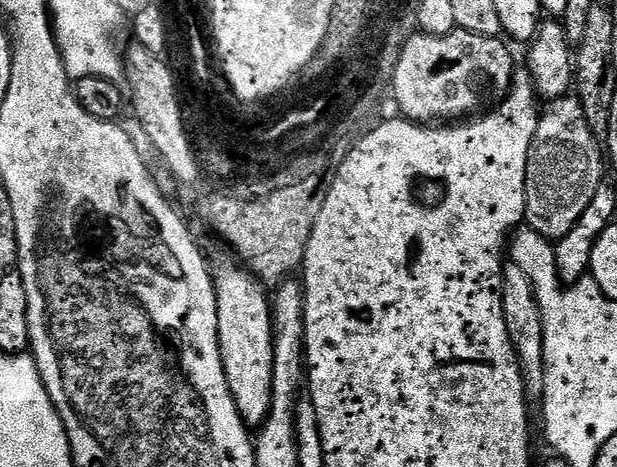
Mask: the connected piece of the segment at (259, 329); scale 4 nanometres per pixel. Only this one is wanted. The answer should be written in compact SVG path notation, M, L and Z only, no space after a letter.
M230 260L216 264L213 269L219 350L238 413L248 428L257 429L267 420L272 405L275 340L271 330L271 301L259 278L238 260Z

